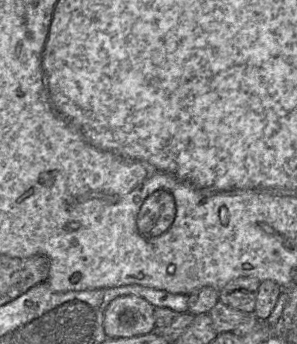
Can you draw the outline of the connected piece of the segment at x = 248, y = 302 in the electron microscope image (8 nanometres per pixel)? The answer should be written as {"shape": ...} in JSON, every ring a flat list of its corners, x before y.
{"shape":[[239,277,219,291,219,301,245,314,254,314,260,281,253,277]]}

